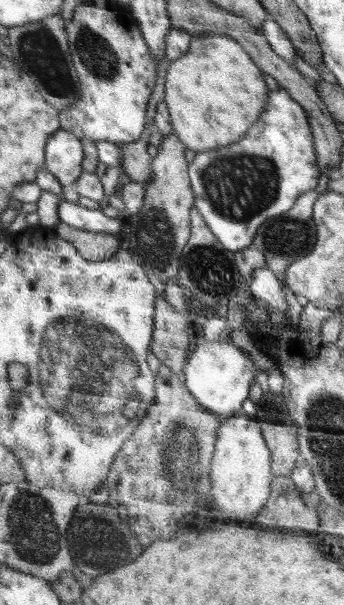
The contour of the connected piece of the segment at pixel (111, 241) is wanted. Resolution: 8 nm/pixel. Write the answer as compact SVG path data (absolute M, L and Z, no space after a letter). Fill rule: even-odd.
M62 222L54 227L54 230L58 236L73 242L77 247L77 252L90 261L112 258L114 251L118 249L116 234L91 232Z

